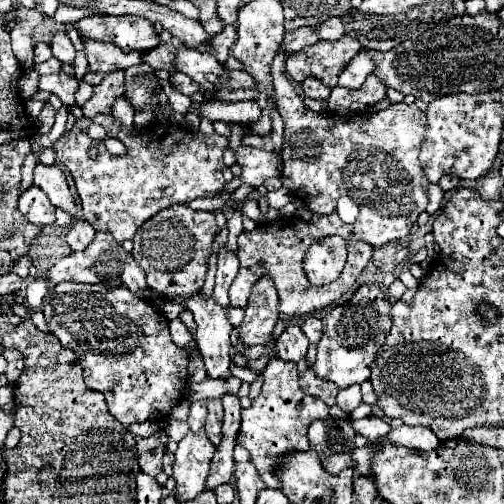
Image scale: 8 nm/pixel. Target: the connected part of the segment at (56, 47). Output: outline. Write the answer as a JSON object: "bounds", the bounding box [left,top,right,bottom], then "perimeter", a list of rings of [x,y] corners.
{"bounds":[50,28,76,64],"perimeter":[[[58,28],[58,32],[54,34],[50,48],[52,48],[54,56],[56,56],[60,62],[66,62],[66,64],[74,64],[74,56],[76,56],[76,50],[74,50],[74,46],[72,46],[72,42],[70,42],[68,34],[66,34],[62,28]]]}

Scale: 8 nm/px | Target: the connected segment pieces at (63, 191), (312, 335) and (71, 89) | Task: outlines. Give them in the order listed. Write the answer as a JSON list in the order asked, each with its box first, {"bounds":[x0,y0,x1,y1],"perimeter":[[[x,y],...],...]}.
[{"bounds":[34,164,76,216],"perimeter":[[[36,164],[34,168],[34,186],[44,190],[44,194],[50,198],[50,202],[58,208],[64,208],[70,212],[70,216],[76,214],[76,202],[68,190],[68,180],[64,170],[58,164],[46,166],[46,164]]]},{"bounds":[302,314,322,342],"perimeter":[[[308,314],[308,318],[304,318],[304,322],[302,322],[302,330],[304,330],[304,334],[308,336],[310,342],[318,342],[320,336],[322,336],[320,318],[316,318],[314,314]]]},{"bounds":[38,72,78,106],"perimeter":[[[64,72],[62,74],[40,76],[40,84],[38,86],[40,86],[40,90],[46,90],[46,92],[56,94],[62,100],[62,104],[74,106],[74,92],[78,90],[76,78],[70,78]]]}]

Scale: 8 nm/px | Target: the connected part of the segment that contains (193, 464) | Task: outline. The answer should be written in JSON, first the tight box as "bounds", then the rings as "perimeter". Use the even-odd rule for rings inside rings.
{"bounds":[172,430,214,500],"perimeter":[[[204,430],[188,432],[178,442],[178,450],[174,452],[176,460],[172,478],[176,480],[176,496],[180,500],[192,500],[206,488],[212,454],[214,446]]]}

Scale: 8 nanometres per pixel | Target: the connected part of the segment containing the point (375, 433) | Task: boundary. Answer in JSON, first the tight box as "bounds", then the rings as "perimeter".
{"bounds":[352,416,392,442],"perimeter":[[[377,416],[364,417],[352,420],[352,426],[357,434],[366,437],[370,442],[385,436],[392,428],[382,418]]]}

